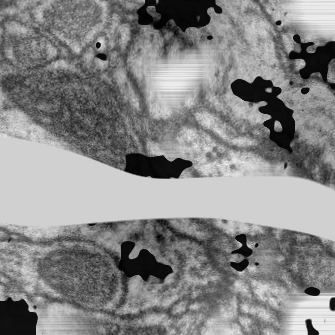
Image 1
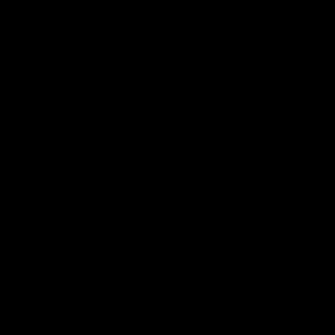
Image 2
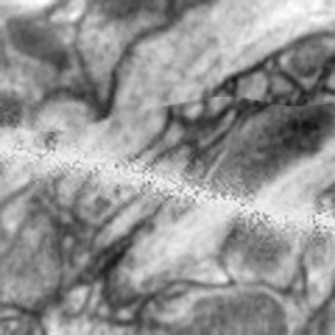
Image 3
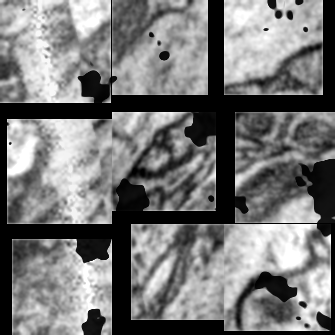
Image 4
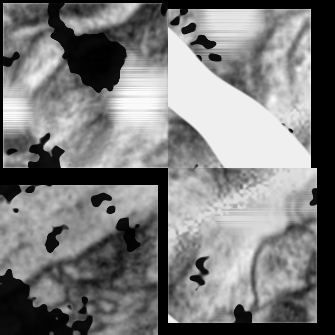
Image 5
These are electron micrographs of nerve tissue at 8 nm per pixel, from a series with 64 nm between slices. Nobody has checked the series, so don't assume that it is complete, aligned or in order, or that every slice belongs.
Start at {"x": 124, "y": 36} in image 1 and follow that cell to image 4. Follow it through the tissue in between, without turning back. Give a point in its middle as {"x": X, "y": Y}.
{"x": 239, "y": 142}

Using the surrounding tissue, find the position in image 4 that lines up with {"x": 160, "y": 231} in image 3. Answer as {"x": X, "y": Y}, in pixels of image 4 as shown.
{"x": 193, "y": 276}

